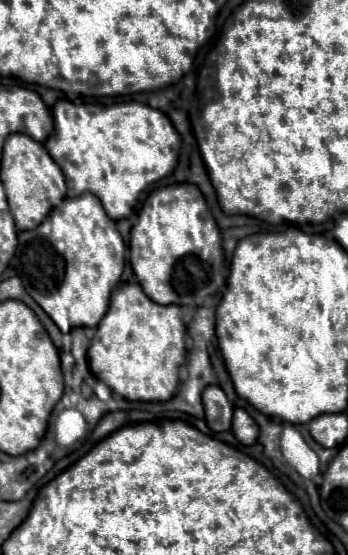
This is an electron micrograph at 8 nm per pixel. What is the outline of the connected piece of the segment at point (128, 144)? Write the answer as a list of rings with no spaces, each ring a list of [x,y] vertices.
[[[60,100],[54,104],[54,134],[44,142],[68,180],[68,196],[74,198],[82,192],[92,192],[102,200],[112,220],[128,218],[144,188],[176,168],[180,134],[166,114],[140,102],[114,106],[76,106],[68,102]]]

